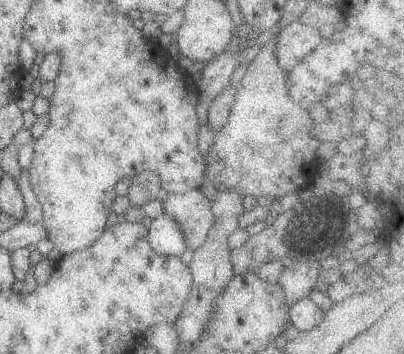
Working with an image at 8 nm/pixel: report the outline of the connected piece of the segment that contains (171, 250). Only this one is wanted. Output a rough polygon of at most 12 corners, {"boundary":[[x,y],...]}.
{"boundary":[[167,214],[151,219],[145,238],[159,255],[187,250],[180,229]]}

